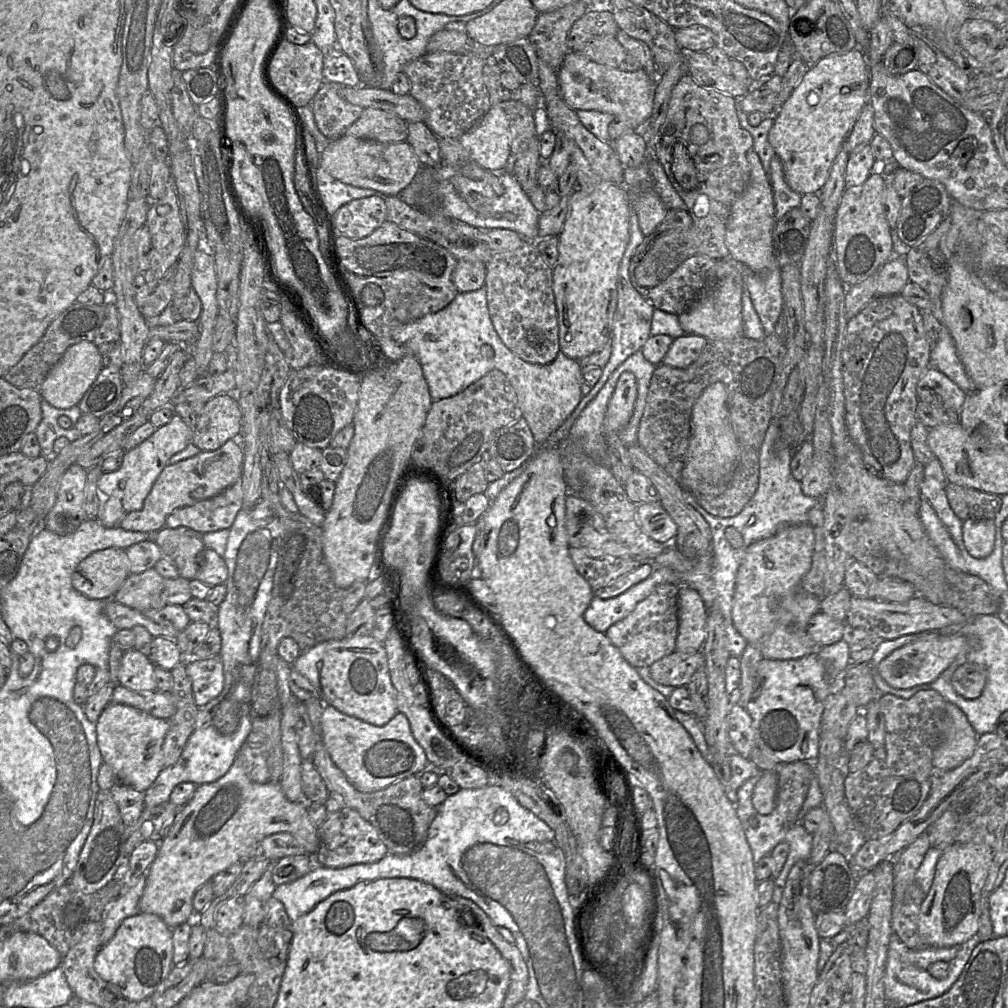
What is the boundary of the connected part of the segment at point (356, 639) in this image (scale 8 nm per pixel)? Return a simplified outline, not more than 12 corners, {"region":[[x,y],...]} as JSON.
{"region":[[346,636],[291,667],[325,705],[375,726],[398,712],[385,647]]}

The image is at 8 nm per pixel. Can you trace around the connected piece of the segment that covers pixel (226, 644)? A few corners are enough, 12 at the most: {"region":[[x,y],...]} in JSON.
{"region":[[263,501],[202,534],[227,566],[222,692],[145,808],[225,775],[252,731],[282,523]]}

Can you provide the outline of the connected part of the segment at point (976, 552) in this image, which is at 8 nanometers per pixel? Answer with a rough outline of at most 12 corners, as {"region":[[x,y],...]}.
{"region":[[993,519],[964,520],[968,553],[978,559],[994,547]]}

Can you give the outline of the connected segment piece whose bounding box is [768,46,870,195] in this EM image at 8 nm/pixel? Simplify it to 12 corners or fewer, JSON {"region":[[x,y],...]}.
{"region":[[855,47],[809,67],[768,141],[785,180],[818,194],[863,109]]}

